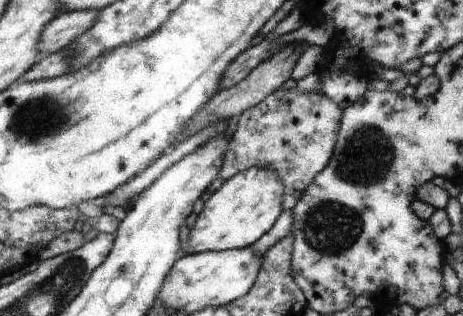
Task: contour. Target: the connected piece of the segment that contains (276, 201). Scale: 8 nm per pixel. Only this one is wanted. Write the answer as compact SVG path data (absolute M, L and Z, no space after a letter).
M250 167L227 179L210 195L196 222L190 227L188 253L230 251L246 249L272 229L282 210L282 197L286 189L272 169Z

